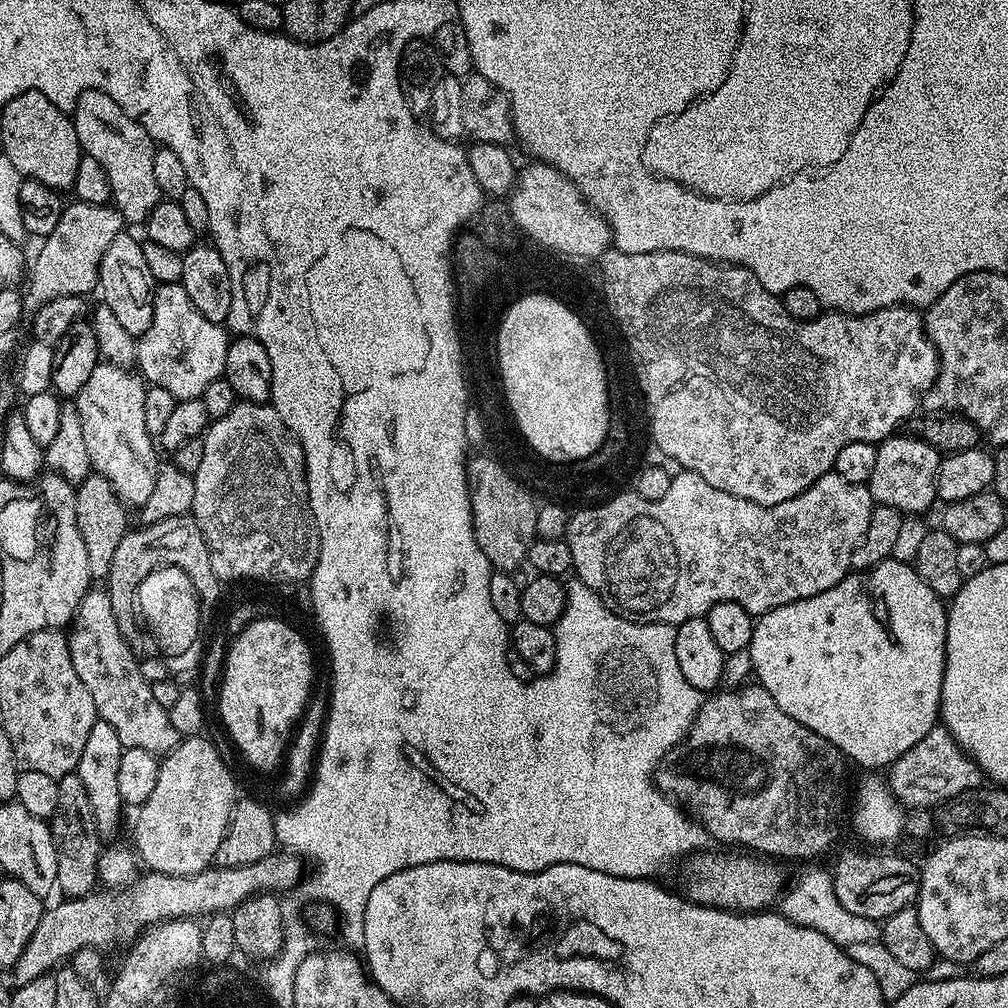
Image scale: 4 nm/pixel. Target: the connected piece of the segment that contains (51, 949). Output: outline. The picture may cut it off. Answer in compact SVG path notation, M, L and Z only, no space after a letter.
M287 850L273 851L271 856L262 858L250 866L234 866L222 868L209 866L193 876L175 876L174 874L162 874L149 871L148 876L141 875L135 882L121 890L97 890L77 900L61 899L61 904L45 907L42 918L38 918L38 926L26 942L26 950L22 950L16 965L10 969L11 983L19 986L34 982L34 978L42 978L53 970L61 967L65 962L71 961L72 955L83 947L92 947L99 950L107 950L115 944L128 946L145 928L151 928L154 924L161 924L164 920L183 920L185 918L209 918L216 913L231 913L246 898L261 894L285 894L297 887L305 875L306 868L301 857Z

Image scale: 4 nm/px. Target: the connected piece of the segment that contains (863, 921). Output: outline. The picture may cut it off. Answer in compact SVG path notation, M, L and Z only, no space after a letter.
M812 868L804 872L796 881L791 881L790 887L783 893L778 904L779 911L788 920L793 920L798 926L818 930L830 938L830 942L839 944L841 948L858 946L858 942L877 942L880 938L881 925L870 918L858 918L858 914L850 914L842 902L838 902L838 894L834 892L834 882L831 871Z

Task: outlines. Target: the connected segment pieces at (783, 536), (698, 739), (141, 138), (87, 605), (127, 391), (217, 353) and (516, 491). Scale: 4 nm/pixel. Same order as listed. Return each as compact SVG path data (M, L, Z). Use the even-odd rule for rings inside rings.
M687 470L677 471L673 475L670 490L666 490L666 498L656 500L656 522L658 522L656 530L662 530L662 536L666 534L670 538L670 542L668 544L652 544L652 540L648 540L648 536L650 536L650 532L648 532L648 518L636 520L635 572L636 584L642 586L642 607L634 610L631 619L646 624L671 624L675 626L687 620L692 620L696 616L707 617L708 611L715 604L726 602L727 600L738 602L738 606L742 606L747 612L752 613L753 617L759 618L765 612L774 610L778 606L786 606L795 600L805 600L814 594L822 594L826 590L833 588L838 581L848 575L852 568L852 555L857 546L860 545L860 540L866 534L866 526L870 522L870 514L873 507L874 501L867 484L846 482L846 478L839 476L835 470L827 472L822 478L818 478L802 494L798 494L786 502L778 502L774 506L762 506L761 504L750 502L746 498L738 498L734 494L723 492L714 486L710 486L710 482L706 482L706 478L702 478L698 474ZM844 488L848 488L848 508L844 508Z
M752 682L749 688L740 688L737 692L719 692L709 695L701 703L696 720L692 723L688 735L660 759L660 764L654 773L654 779L660 791L687 809L707 828L708 835L713 841L721 840L724 843L721 845L741 846L753 853L763 854L768 858L779 858L781 861L808 860L811 856L826 851L835 842L836 835L840 832L840 791L844 788L846 757L833 744L826 742L826 738L822 738L818 734L814 734L814 730L802 726L802 722L794 722L794 718L790 718L790 714L786 714L786 710L780 709L778 702L774 702L774 698L770 698L770 694L766 689L760 687L759 683Z
M86 90L78 98L75 112L71 113L74 130L77 131L80 151L83 155L89 155L105 170L106 178L109 179L109 190L111 192L111 203L115 204L117 210L122 214L125 225L144 226L150 218L151 212L162 201L162 195L158 188L157 179L154 178L154 158L157 145L154 143L151 134L143 128L110 94L102 94L102 90Z
M103 587L89 588L66 635L74 670L78 678L82 678L82 686L90 690L90 698L94 698L97 717L114 726L118 742L122 742L124 748L150 750L150 754L161 758L174 751L182 737L174 730L167 708L158 706L152 681L142 676L141 661L128 645L122 621L115 617L111 598Z
M101 362L97 364L94 374L90 374L86 386L82 386L82 390L74 397L74 403L82 418L82 431L86 437L86 451L90 454L93 473L108 479L125 506L144 504L146 498L150 498L151 492L154 491L154 478L158 467L158 448L153 436L146 430L145 381L135 371L120 368L117 364Z
M180 283L159 285L152 304L153 321L136 342L135 367L149 385L170 390L178 402L198 400L210 382L223 377L229 333L221 325L210 322L210 318L198 314L194 302L190 302L190 294L186 294Z
M474 456L467 461L466 471L472 497L472 529L476 541L495 571L519 573L519 568L525 567L533 540L537 539L538 500L498 461L491 460L488 456Z

